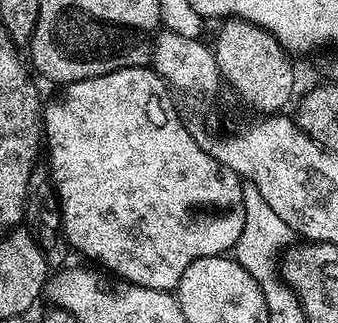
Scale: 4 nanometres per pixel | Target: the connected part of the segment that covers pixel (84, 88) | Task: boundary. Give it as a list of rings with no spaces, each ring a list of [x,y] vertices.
[[[152,66],[124,67],[99,77],[91,77],[83,81],[75,81],[60,88],[61,95],[46,102],[43,107],[43,143],[49,147],[47,164],[52,175],[53,188],[57,190],[57,199],[61,202],[61,225],[65,239],[70,248],[98,263],[98,268],[104,269],[110,276],[118,280],[134,283],[147,289],[172,292],[177,282],[183,277],[187,265],[191,261],[225,255],[232,252],[233,246],[239,241],[239,233],[243,233],[245,210],[243,209],[242,180],[233,171],[227,171],[215,157],[208,155],[205,150],[187,133],[183,121],[177,116],[176,109],[169,98],[165,82],[156,74]]]

